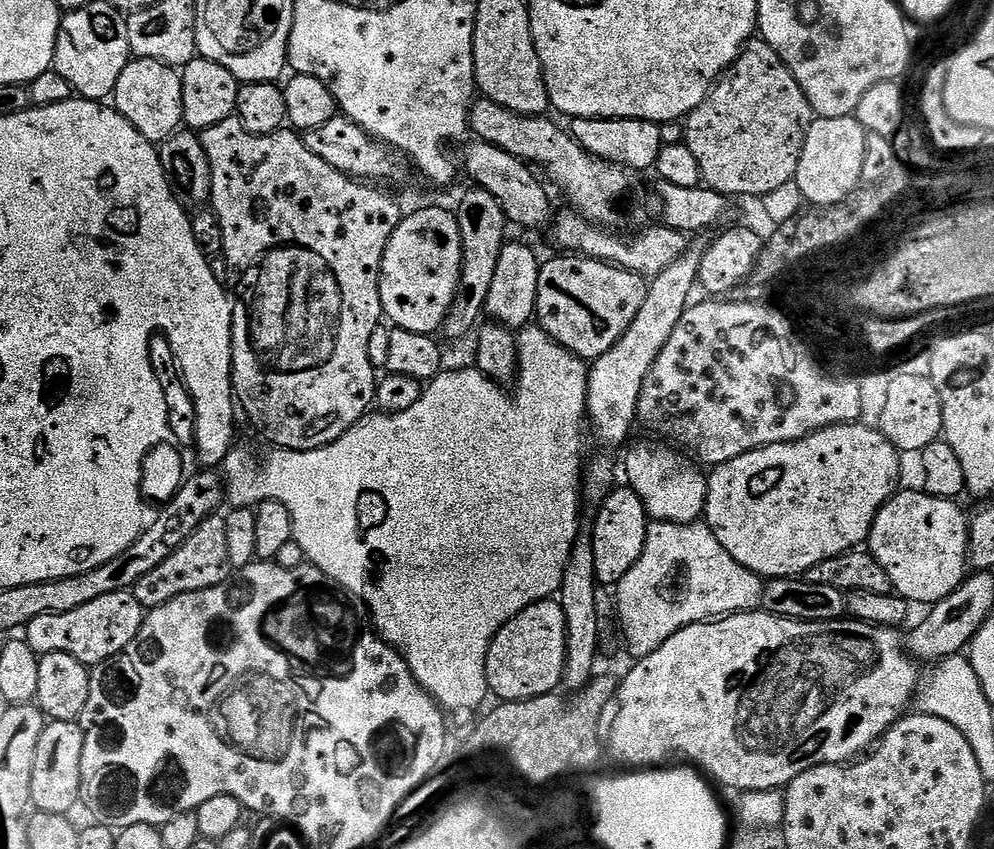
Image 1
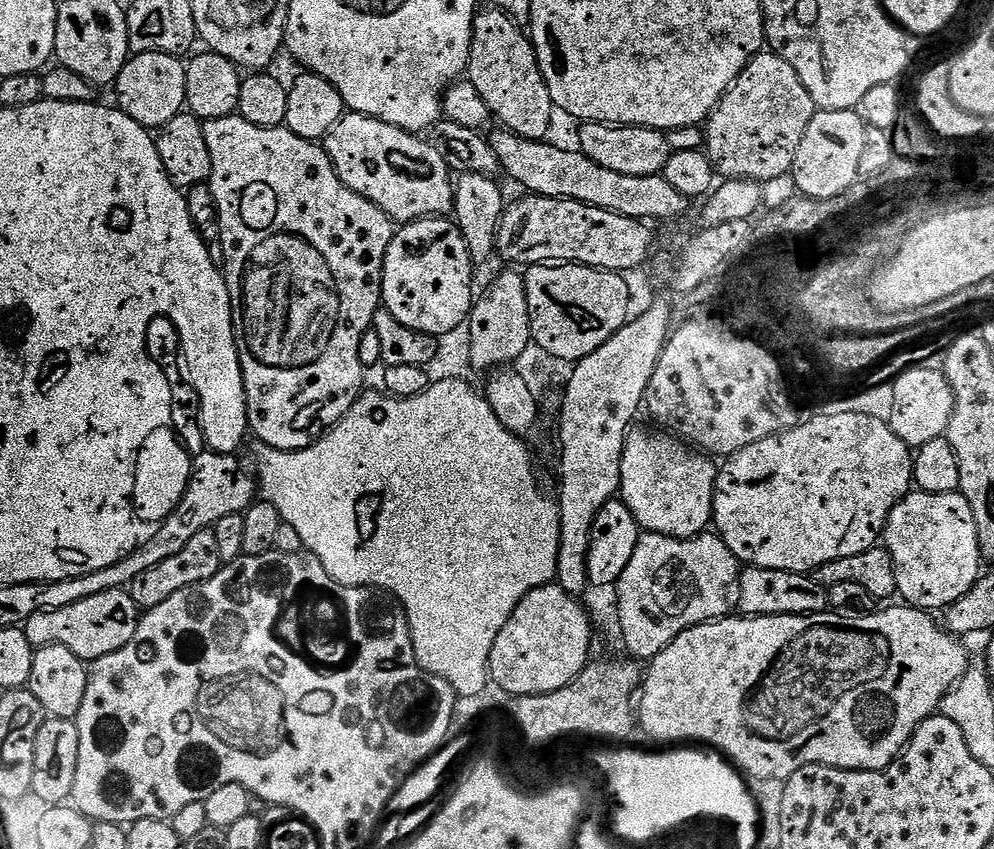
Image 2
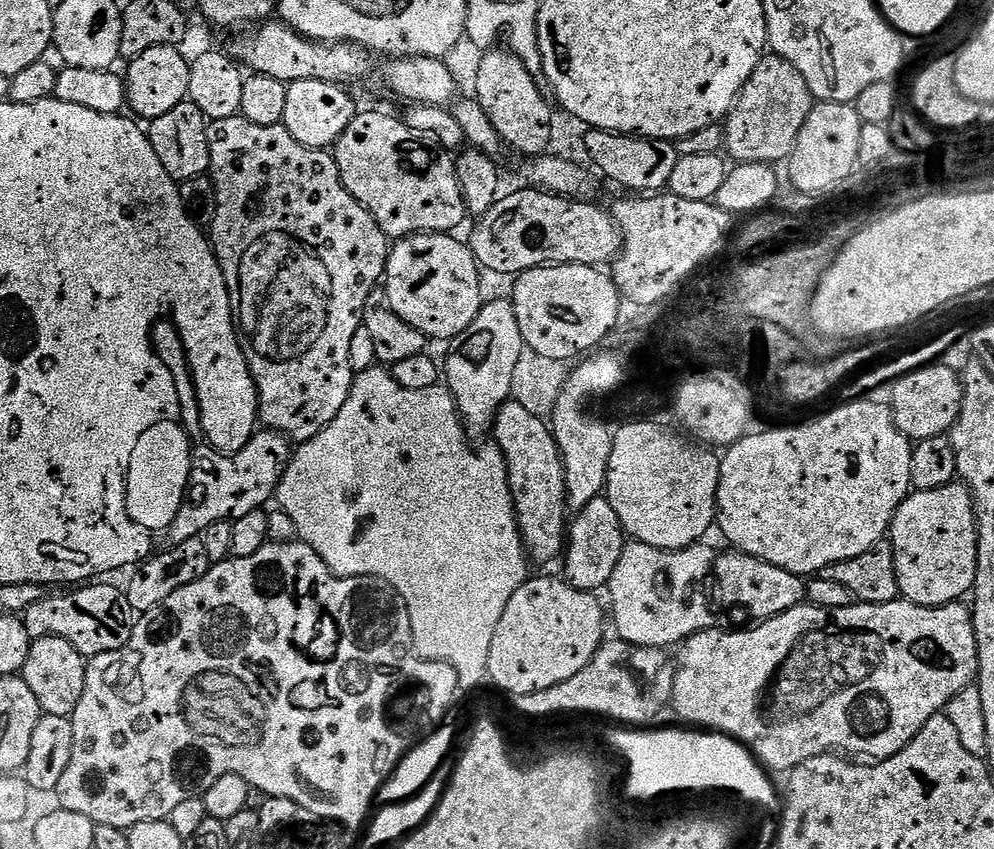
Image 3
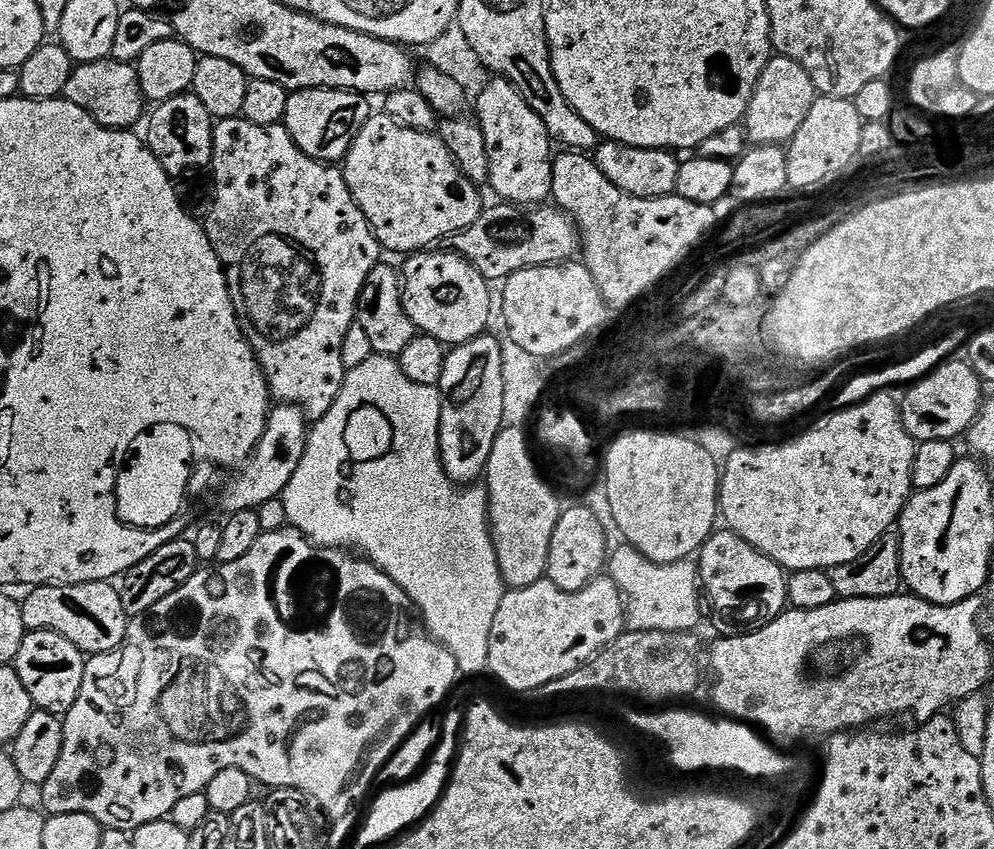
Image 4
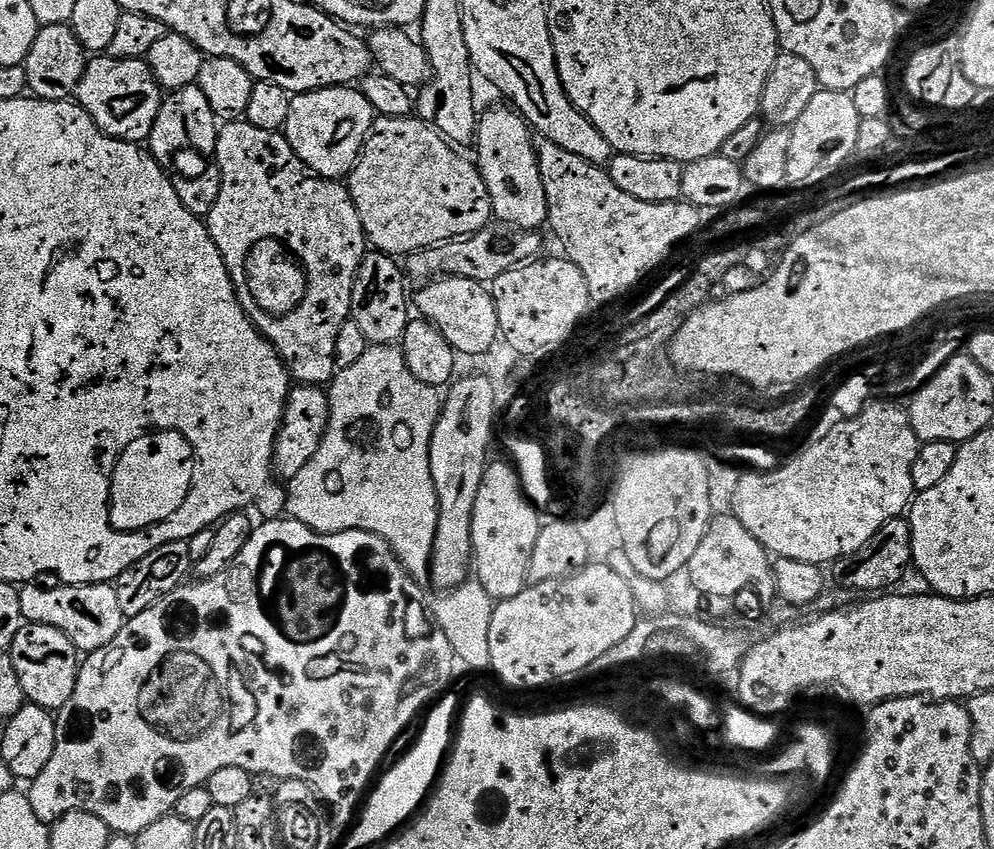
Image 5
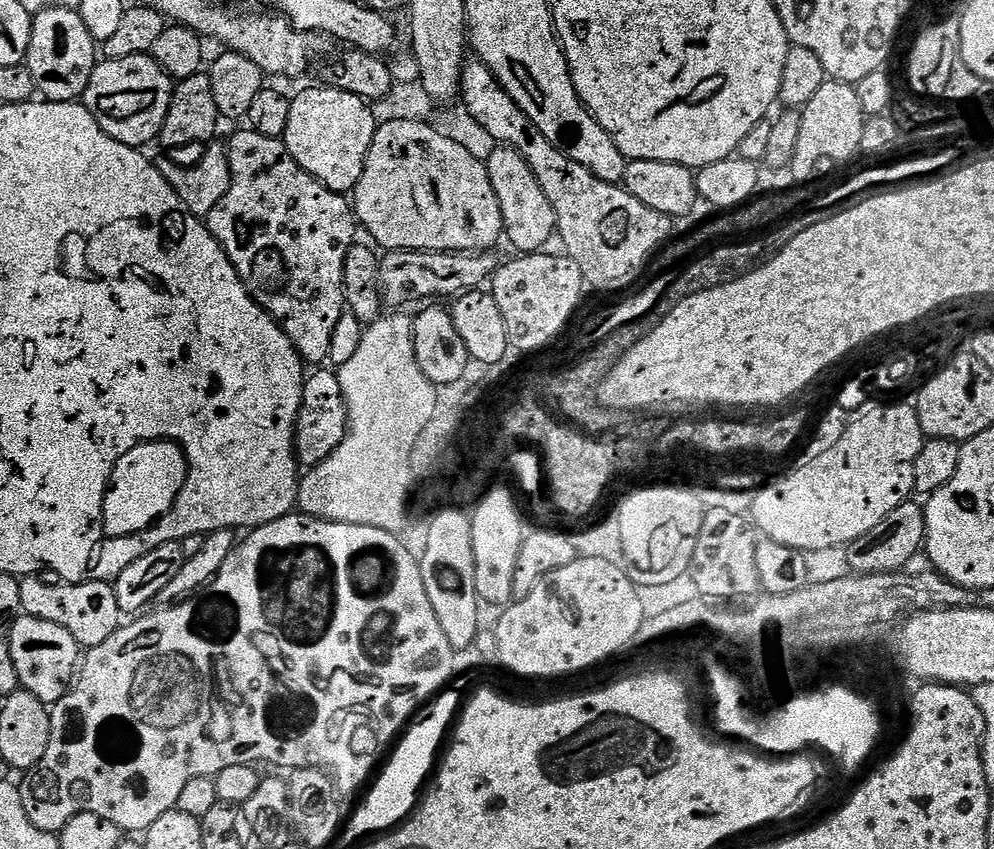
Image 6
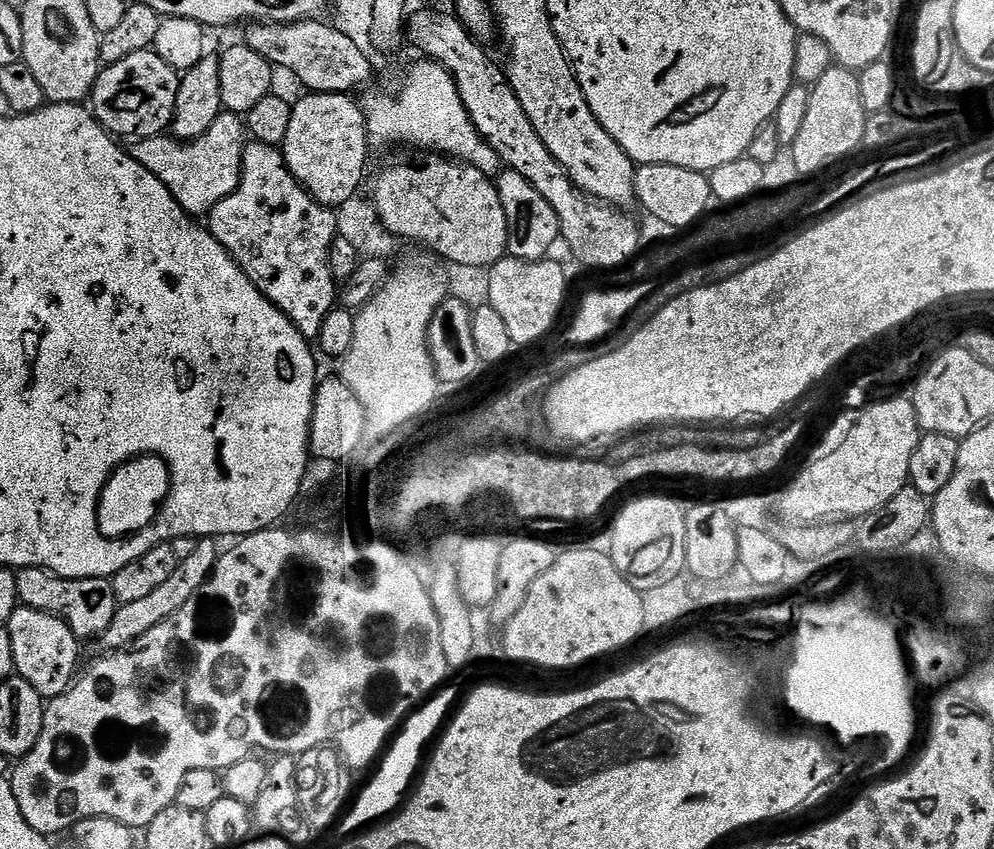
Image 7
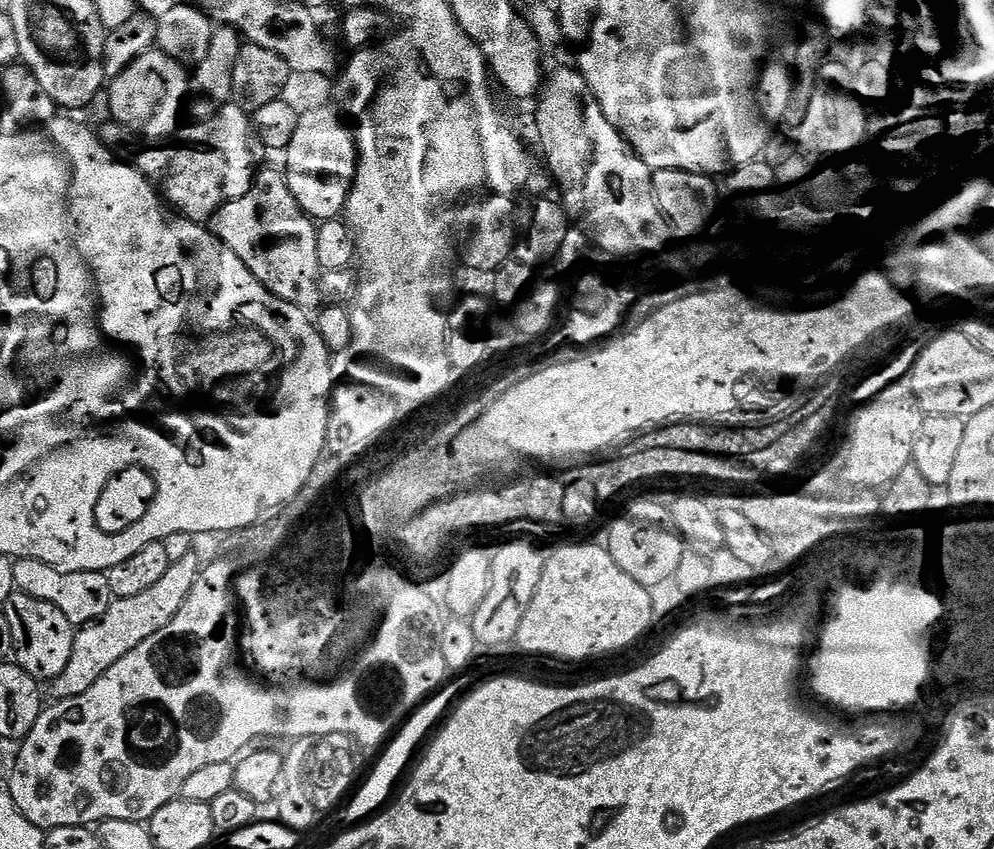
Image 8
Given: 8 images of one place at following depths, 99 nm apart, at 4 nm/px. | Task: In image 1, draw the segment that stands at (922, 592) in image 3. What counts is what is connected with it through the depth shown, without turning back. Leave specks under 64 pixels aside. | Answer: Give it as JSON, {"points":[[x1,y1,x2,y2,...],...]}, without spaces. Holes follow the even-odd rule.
{"points":[[900,490,892,499,884,503,874,522,872,533,868,535,866,548,890,574,895,595,903,596,913,605,931,606,937,604,942,598,954,594,954,590,958,590,958,586,964,583,970,572,969,517,966,514,964,516,963,510,958,505,956,500,943,500,923,490,917,492]]}

